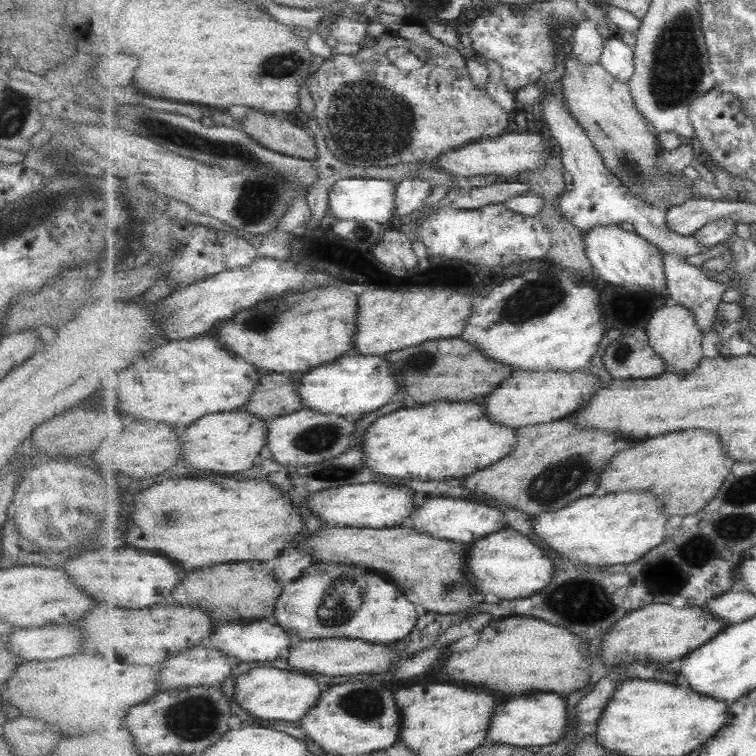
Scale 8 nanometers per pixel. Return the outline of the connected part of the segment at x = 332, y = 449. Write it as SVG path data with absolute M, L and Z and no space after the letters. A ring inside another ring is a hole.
M304 407L288 415L281 415L268 424L268 450L283 466L324 465L329 458L343 454L353 440L353 418L337 414L323 414Z

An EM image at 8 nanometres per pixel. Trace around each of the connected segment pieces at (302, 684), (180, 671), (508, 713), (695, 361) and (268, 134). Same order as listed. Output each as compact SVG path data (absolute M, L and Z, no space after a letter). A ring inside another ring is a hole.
M255 668L245 674L241 674L234 684L233 702L236 709L241 712L251 712L265 720L289 720L289 722L300 721L305 714L321 700L321 690L325 686L311 680L309 676L281 672L279 668Z
M197 645L163 661L159 669L161 691L223 682L239 661L223 650Z
M535 692L519 695L519 698L508 699L493 713L488 740L490 743L508 746L543 747L555 742L568 734L572 727L573 716L567 715L567 700L559 694Z
M677 303L657 309L646 330L649 331L649 342L652 342L655 352L666 362L668 370L691 372L703 360L703 331L696 315L687 306Z
M254 110L241 119L239 128L247 131L261 146L275 152L315 161L319 158L315 137L281 115Z

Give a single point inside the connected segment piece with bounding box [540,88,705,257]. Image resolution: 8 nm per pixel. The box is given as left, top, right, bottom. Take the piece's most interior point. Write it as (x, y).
(598, 198)

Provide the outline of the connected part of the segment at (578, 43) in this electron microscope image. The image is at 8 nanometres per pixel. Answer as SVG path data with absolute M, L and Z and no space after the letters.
M584 20L570 37L573 55L584 65L600 62L607 40L598 22Z

